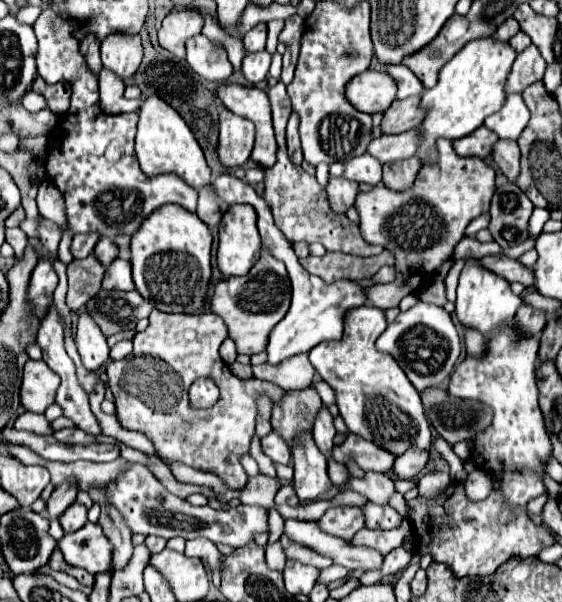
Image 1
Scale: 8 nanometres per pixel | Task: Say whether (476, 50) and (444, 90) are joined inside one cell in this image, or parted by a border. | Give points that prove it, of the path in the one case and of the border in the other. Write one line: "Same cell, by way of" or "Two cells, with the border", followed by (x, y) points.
Same cell, by way of (451, 81)

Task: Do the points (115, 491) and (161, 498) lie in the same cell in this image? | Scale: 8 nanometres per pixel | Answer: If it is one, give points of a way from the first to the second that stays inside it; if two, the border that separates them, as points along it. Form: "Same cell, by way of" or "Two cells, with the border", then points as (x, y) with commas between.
Same cell, by way of (116, 492), (126, 495)

